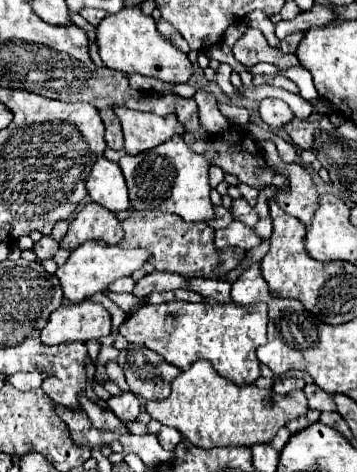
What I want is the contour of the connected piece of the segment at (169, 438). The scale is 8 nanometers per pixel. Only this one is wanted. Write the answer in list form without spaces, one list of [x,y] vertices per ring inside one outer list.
[[[162,427],[162,429],[156,433],[156,437],[158,437],[158,443],[160,443],[164,449],[174,449],[174,447],[180,443],[180,439],[182,439],[182,435],[180,435],[178,431],[174,431],[174,427]]]

